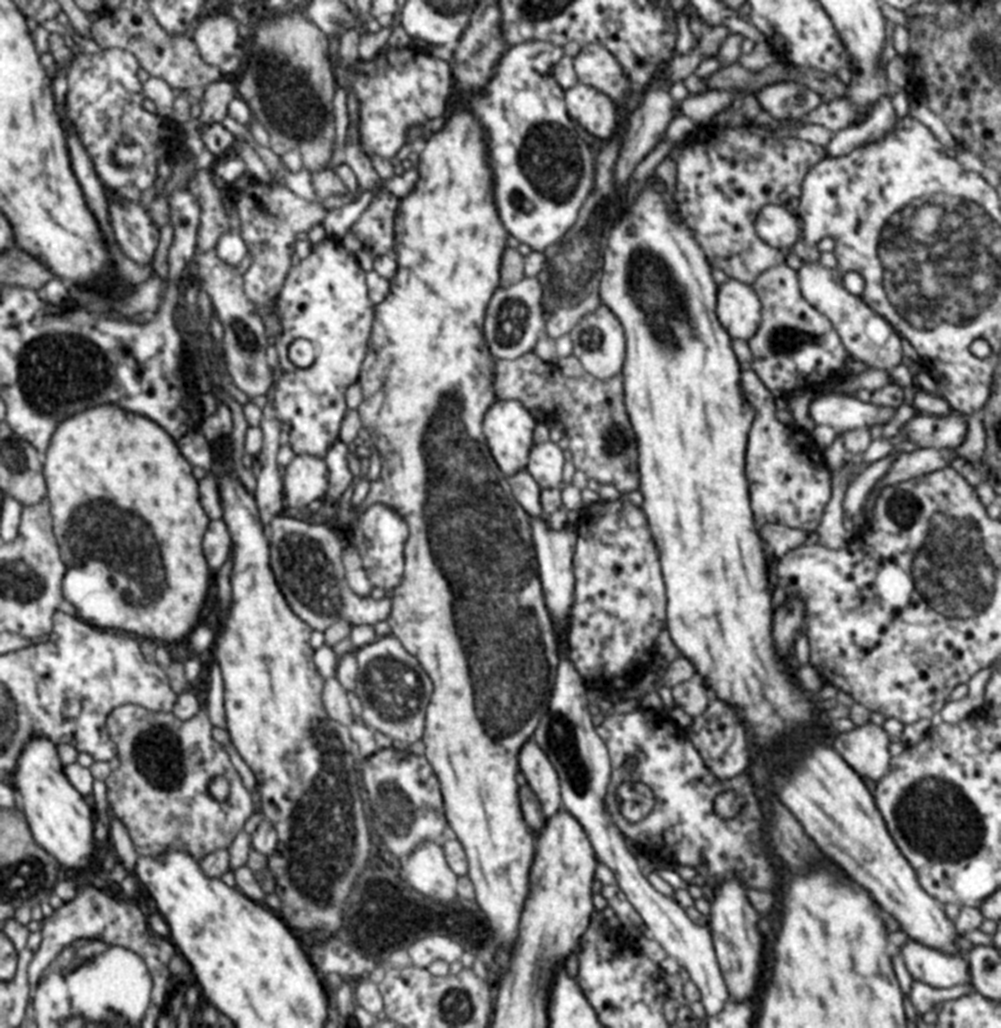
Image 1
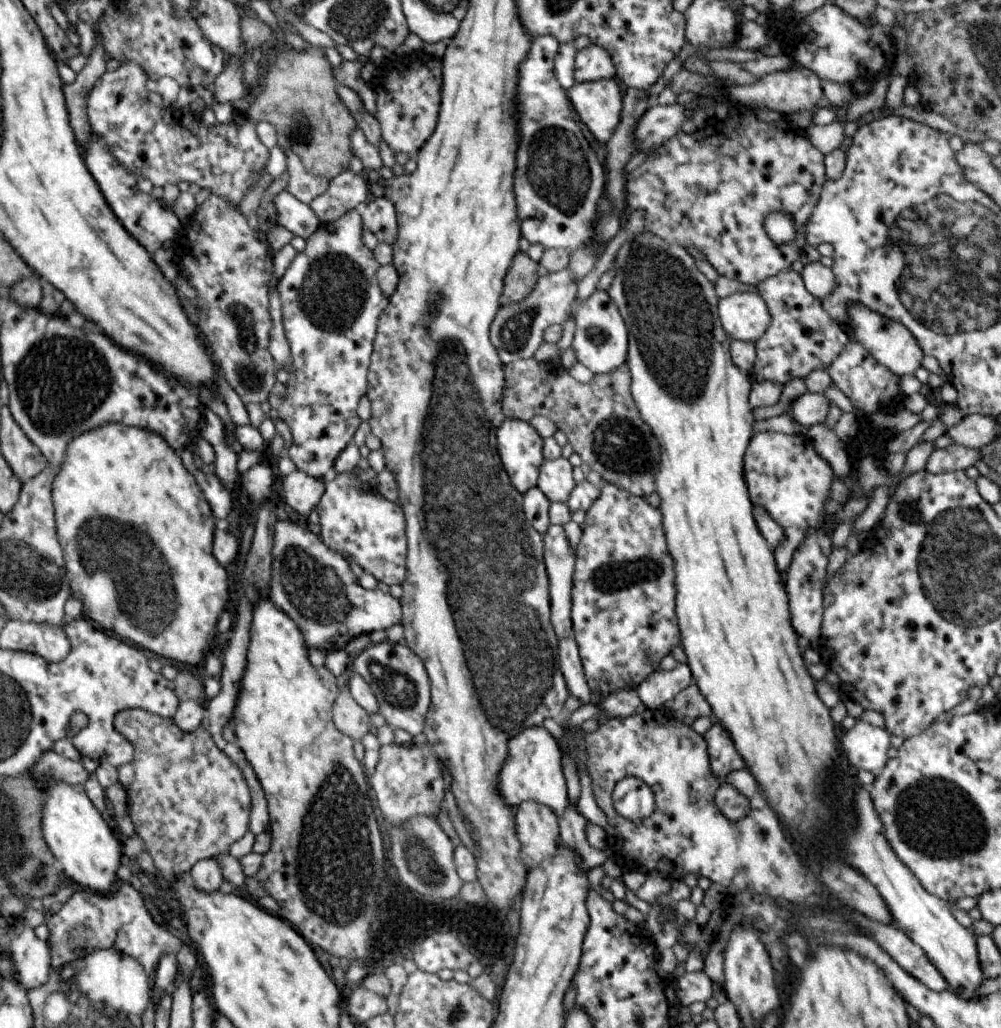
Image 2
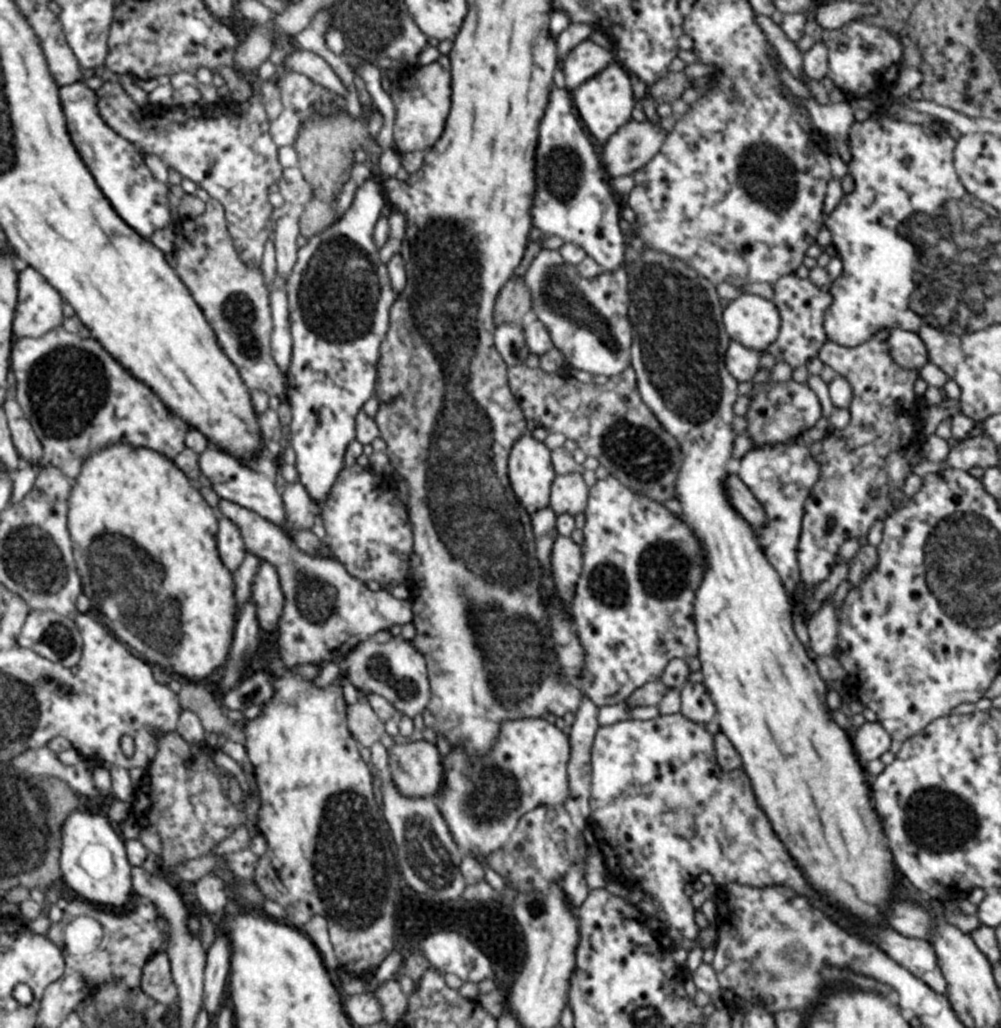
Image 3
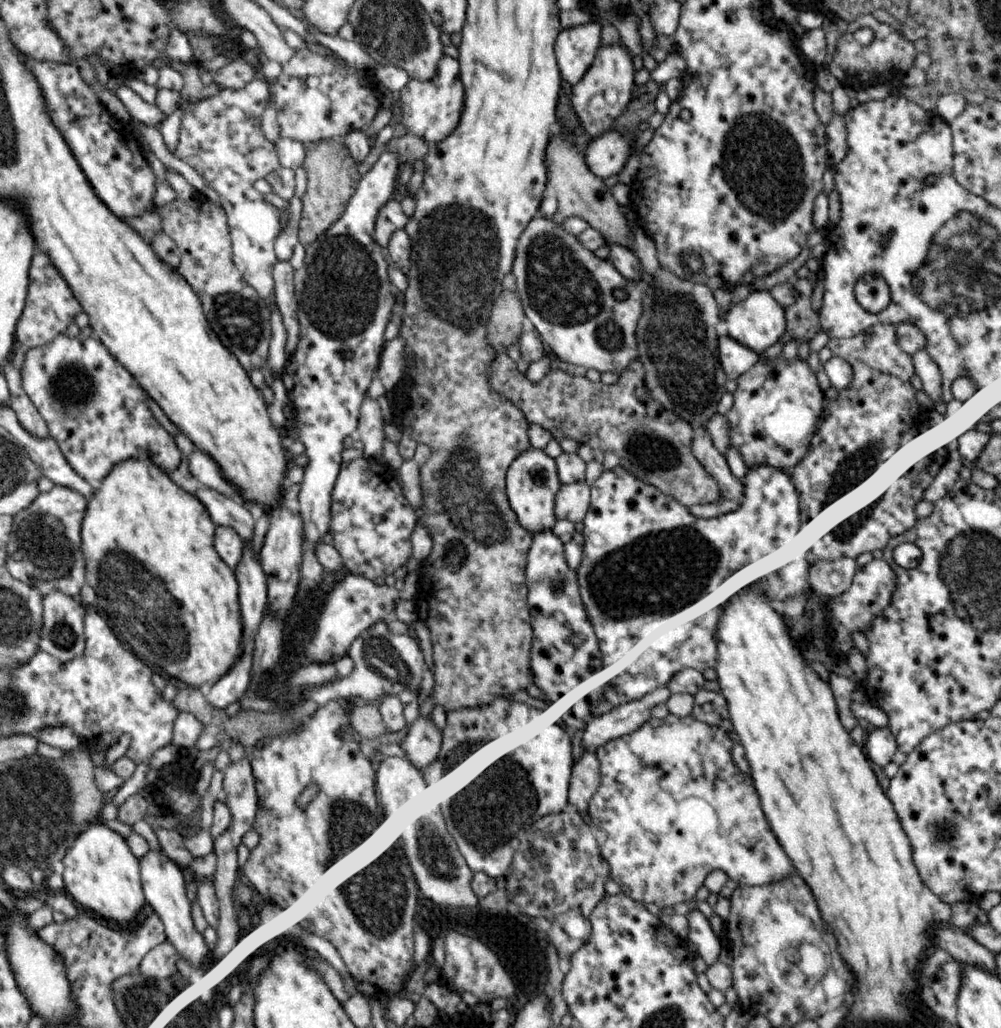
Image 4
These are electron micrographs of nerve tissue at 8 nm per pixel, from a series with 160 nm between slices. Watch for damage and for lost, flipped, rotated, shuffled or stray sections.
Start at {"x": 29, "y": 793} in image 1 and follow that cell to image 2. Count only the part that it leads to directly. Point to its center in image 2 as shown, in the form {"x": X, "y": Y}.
{"x": 90, "y": 853}

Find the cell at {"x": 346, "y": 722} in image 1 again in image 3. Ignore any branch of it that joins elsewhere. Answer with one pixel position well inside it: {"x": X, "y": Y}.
{"x": 367, "y": 727}

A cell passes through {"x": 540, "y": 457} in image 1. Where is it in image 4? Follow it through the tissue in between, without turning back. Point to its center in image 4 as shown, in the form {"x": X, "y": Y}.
{"x": 573, "y": 501}

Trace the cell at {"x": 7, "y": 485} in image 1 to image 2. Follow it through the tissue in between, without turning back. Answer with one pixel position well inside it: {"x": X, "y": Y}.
{"x": 27, "y": 461}

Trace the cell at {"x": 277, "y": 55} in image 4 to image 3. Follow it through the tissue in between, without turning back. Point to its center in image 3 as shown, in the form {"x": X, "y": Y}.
{"x": 310, "y": 64}

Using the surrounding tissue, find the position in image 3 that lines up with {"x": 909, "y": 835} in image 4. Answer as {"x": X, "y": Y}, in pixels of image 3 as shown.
{"x": 903, "y": 828}

